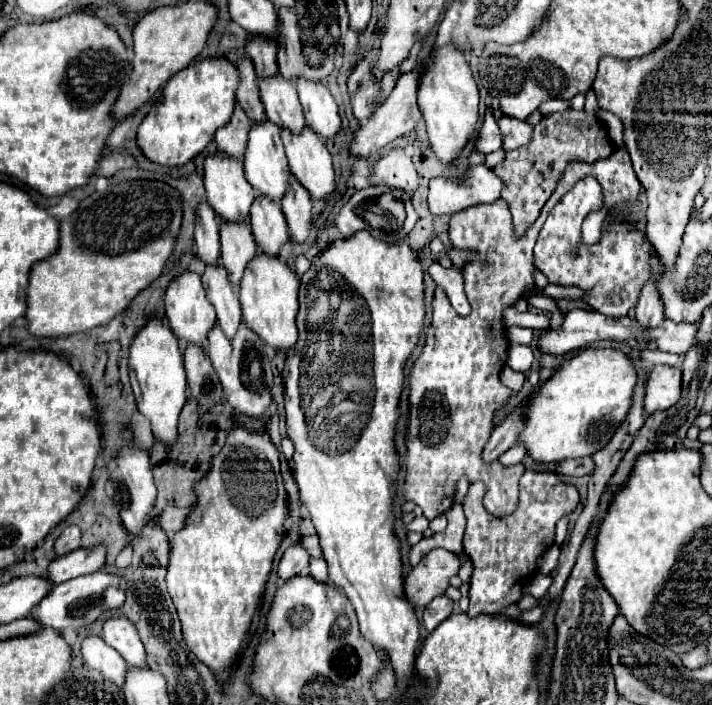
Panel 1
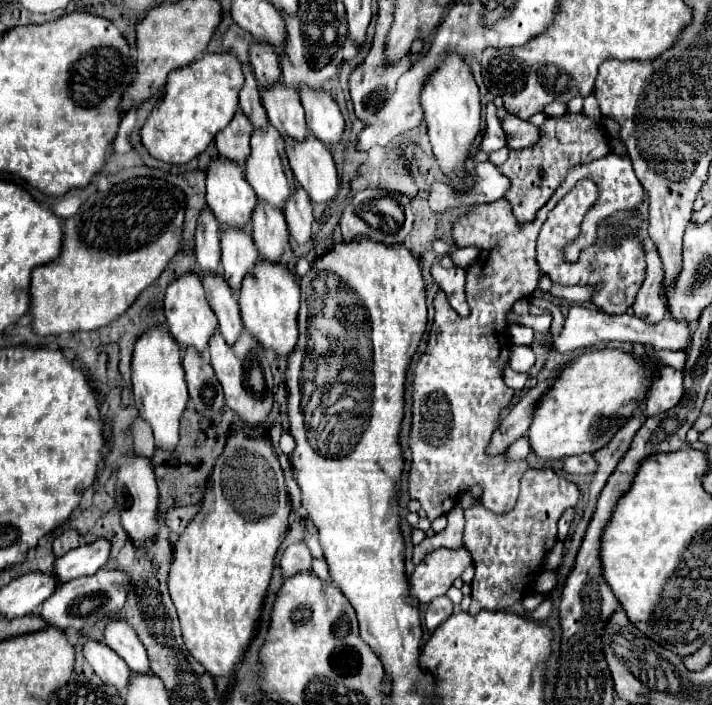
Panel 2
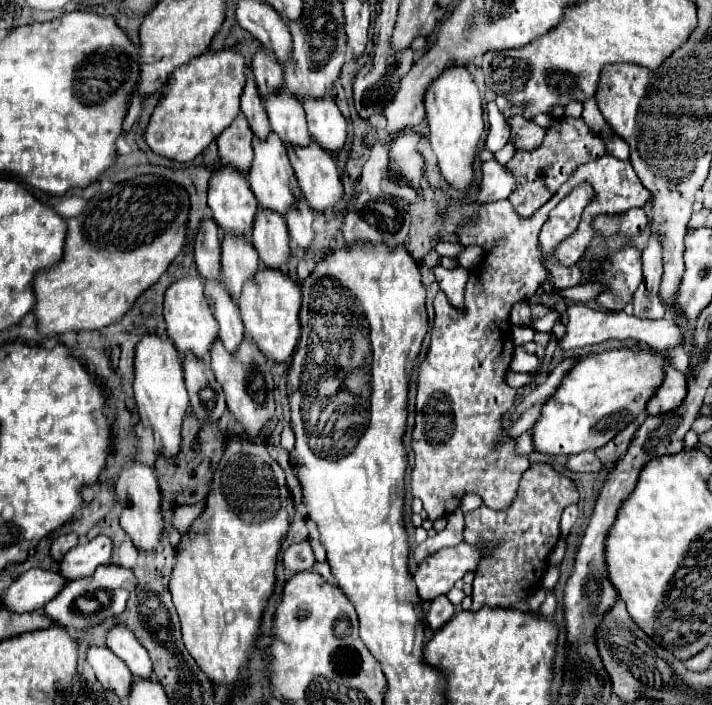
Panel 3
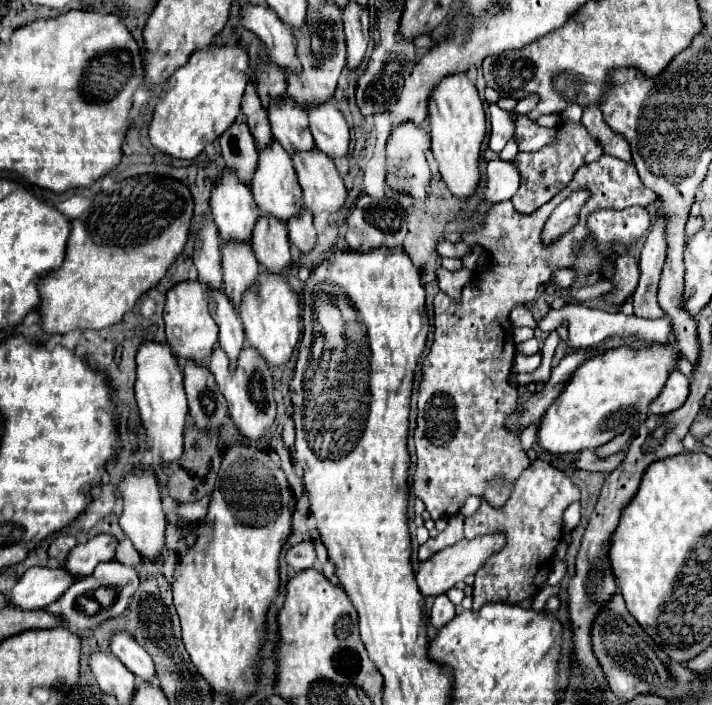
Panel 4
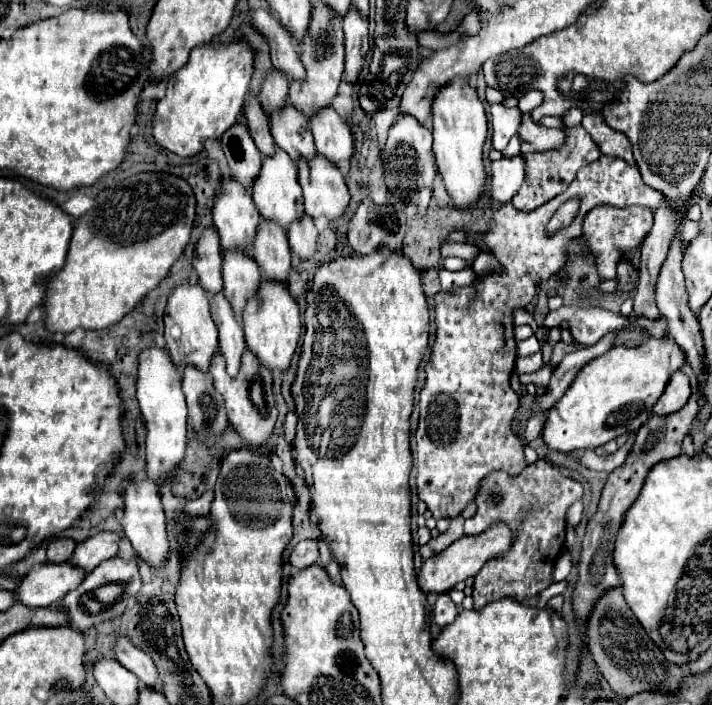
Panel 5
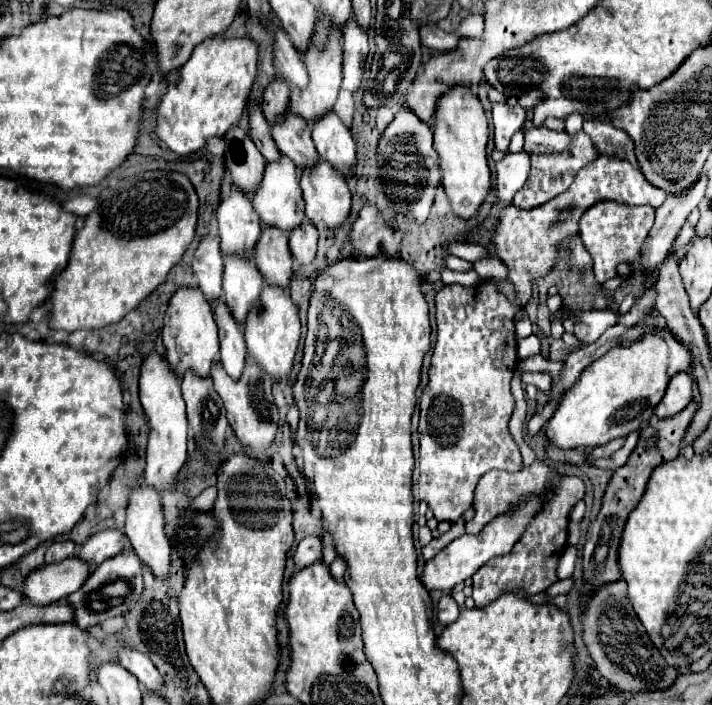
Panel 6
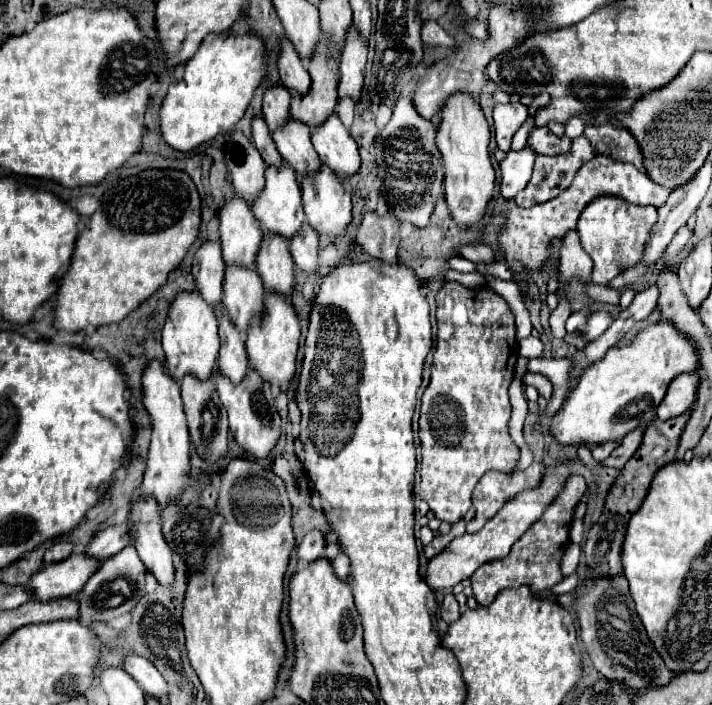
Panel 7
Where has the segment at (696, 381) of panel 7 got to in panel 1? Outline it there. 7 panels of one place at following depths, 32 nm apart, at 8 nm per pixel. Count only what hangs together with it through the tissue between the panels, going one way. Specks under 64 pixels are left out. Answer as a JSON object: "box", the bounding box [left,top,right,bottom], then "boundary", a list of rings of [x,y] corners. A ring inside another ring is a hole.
{"box":[644,366,682,416],"boundary":[[[656,366],[648,374],[644,412],[650,416],[652,412],[668,410],[680,400],[682,394],[682,370],[672,366]]]}

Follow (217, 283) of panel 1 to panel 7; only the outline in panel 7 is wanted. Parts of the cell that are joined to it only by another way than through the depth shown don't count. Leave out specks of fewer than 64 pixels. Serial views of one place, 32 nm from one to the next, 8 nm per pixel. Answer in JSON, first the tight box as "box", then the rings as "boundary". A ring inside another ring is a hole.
{"box":[218,310,248,386],"boundary":[[[218,310],[218,322],[220,322],[220,358],[218,368],[220,374],[230,378],[234,386],[238,386],[246,374],[248,374],[248,354],[246,354],[246,342],[236,332],[228,320],[228,316],[222,316]]]}

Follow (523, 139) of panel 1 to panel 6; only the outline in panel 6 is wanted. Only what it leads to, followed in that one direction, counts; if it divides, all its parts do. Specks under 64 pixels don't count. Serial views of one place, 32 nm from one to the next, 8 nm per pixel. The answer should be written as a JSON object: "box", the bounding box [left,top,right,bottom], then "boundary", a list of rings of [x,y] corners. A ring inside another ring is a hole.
{"box":[524,110,568,154],"boundary":[[[533,110],[526,112],[526,142],[524,142],[524,150],[532,152],[532,154],[552,154],[552,152],[564,152],[568,148],[568,136],[566,134],[558,134],[546,126],[536,128],[532,124]]]}

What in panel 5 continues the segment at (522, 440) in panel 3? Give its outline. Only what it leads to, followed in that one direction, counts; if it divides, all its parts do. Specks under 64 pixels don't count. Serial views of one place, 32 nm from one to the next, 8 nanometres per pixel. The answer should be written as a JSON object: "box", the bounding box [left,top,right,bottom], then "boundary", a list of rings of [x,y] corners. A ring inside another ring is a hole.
{"box":[524,410,550,444],"boundary":[[[544,410],[542,414],[536,414],[536,416],[532,416],[532,418],[526,422],[524,444],[528,444],[530,440],[534,440],[534,438],[540,436],[540,432],[542,432],[542,428],[544,428],[544,422],[546,422],[546,418],[548,418],[548,412],[550,412],[550,410]]]}

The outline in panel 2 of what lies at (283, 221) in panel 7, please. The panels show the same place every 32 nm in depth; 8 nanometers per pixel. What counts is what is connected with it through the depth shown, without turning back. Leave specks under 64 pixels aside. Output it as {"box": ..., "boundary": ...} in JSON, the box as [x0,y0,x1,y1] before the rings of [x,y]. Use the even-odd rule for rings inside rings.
{"box":[246,126,296,210],"boundary":[[[270,126],[266,132],[256,132],[256,130],[252,132],[250,148],[252,148],[252,156],[250,156],[248,166],[246,166],[246,180],[254,188],[260,202],[270,204],[278,210],[284,210],[286,202],[296,192],[296,180],[294,180],[294,172],[288,164],[284,140],[280,140],[280,134]]]}

